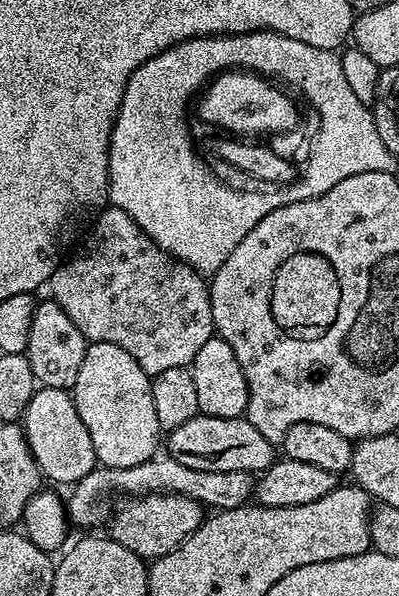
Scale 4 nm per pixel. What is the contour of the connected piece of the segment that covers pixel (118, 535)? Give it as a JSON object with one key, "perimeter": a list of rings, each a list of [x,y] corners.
{"perimeter":[[[174,492],[133,494],[128,498],[130,500],[123,501],[114,512],[112,509],[107,535],[109,539],[119,542],[119,546],[127,546],[127,550],[146,562],[155,561],[160,556],[171,554],[171,550],[180,548],[181,543],[197,531],[207,516],[206,509],[199,501]]]}

